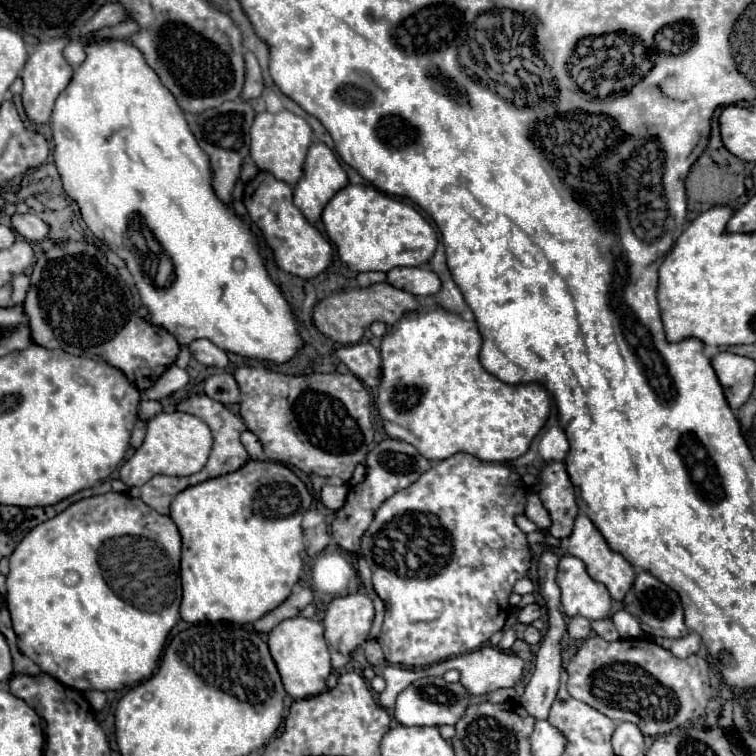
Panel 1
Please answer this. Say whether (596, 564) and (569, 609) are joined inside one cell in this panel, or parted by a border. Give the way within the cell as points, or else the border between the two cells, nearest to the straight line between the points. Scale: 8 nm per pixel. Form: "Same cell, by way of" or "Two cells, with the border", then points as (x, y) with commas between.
Two cells, with the border (567, 554), (578, 557), (583, 561), (587, 568), (587, 573), (595, 581), (603, 583), (607, 587), (607, 591), (614, 603)

